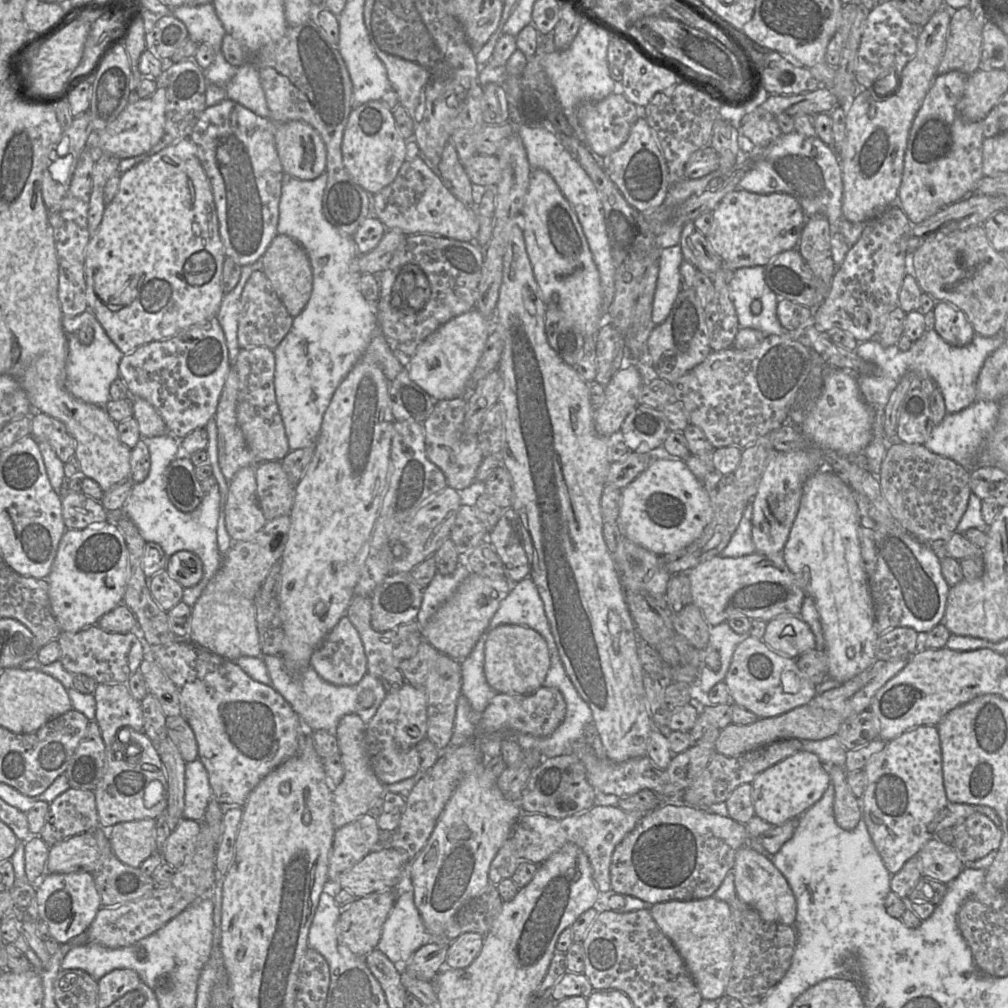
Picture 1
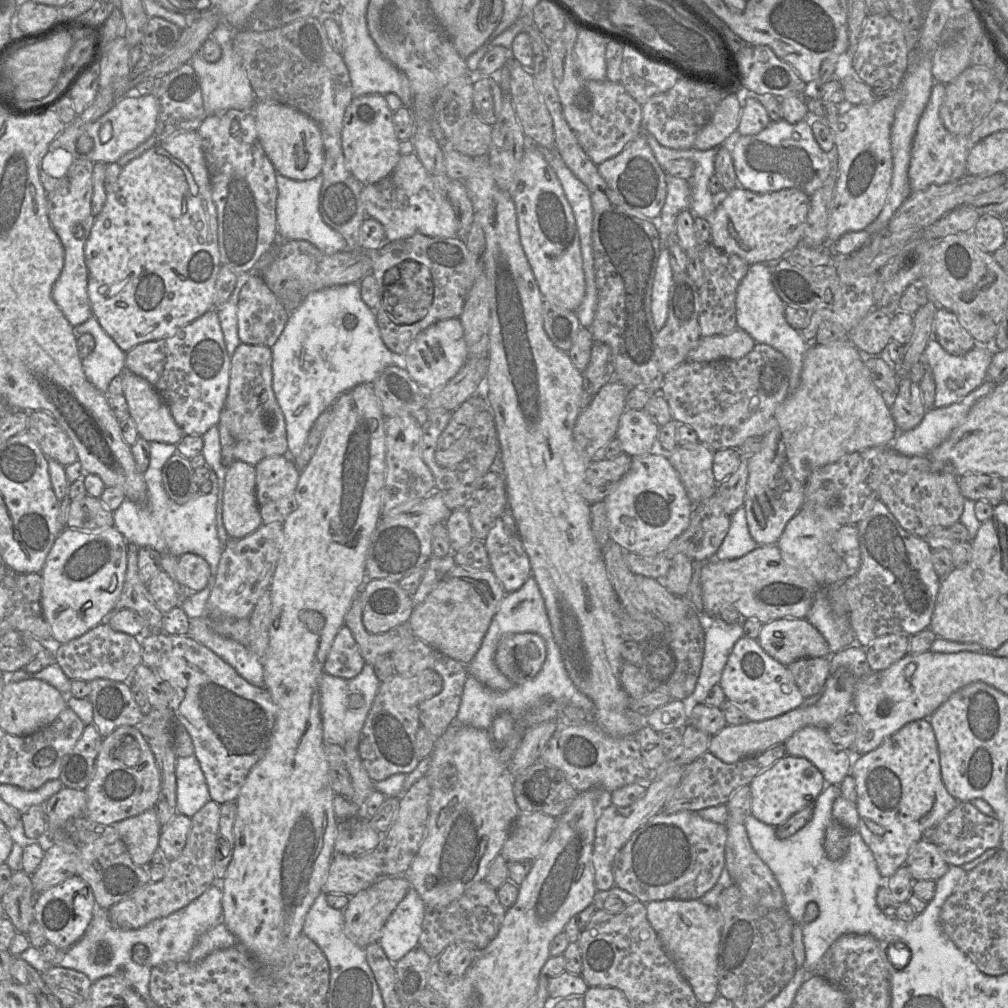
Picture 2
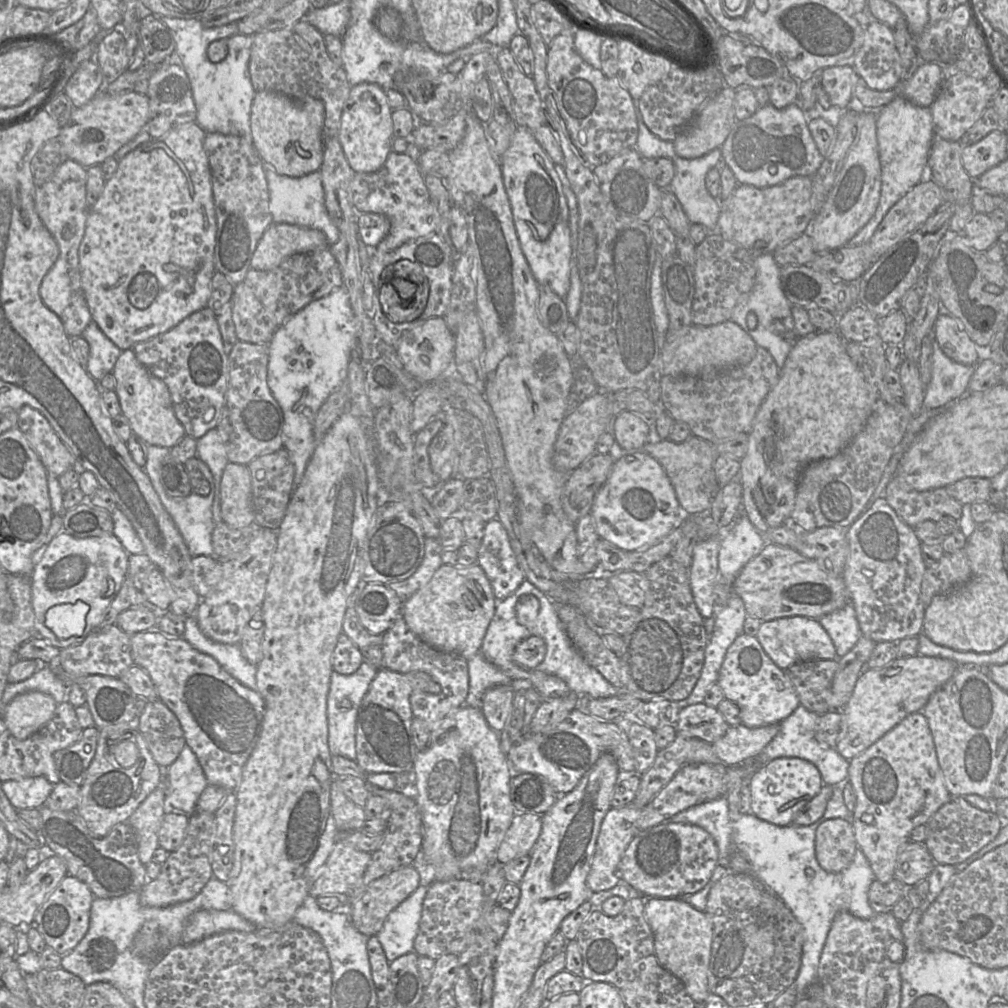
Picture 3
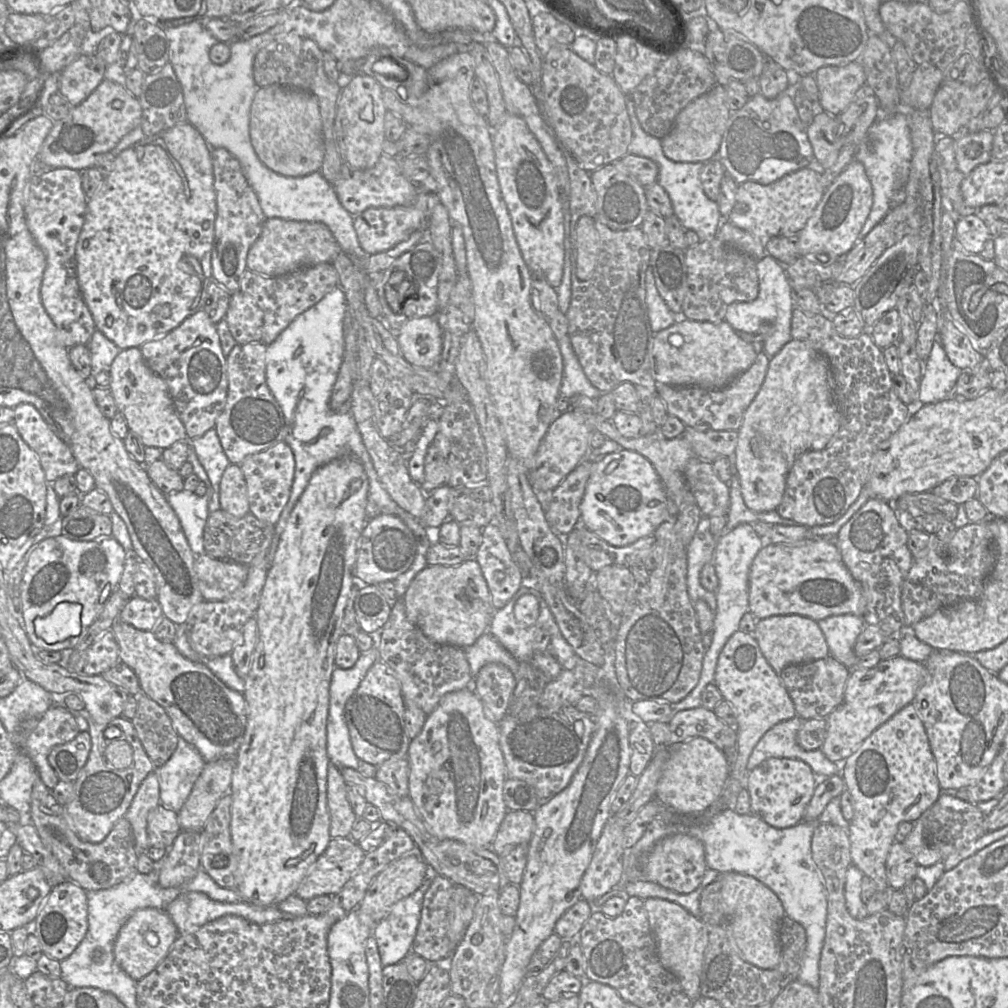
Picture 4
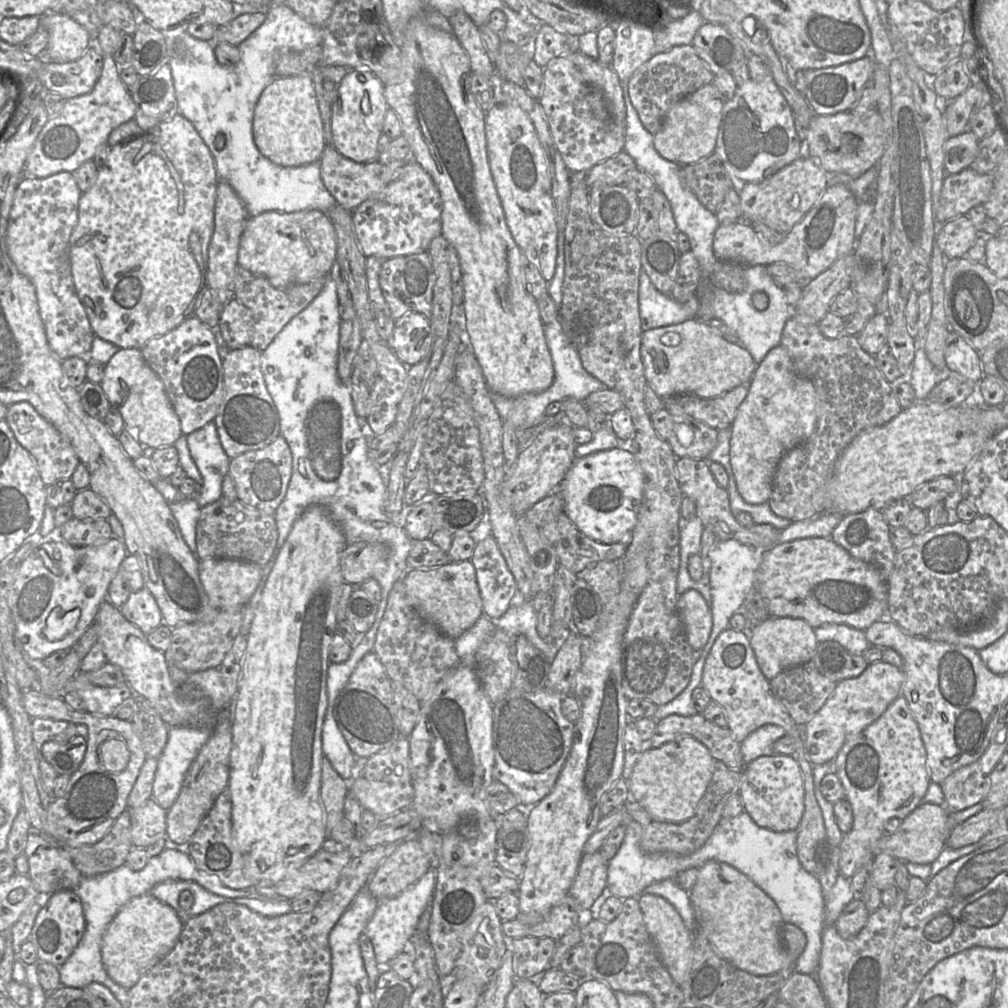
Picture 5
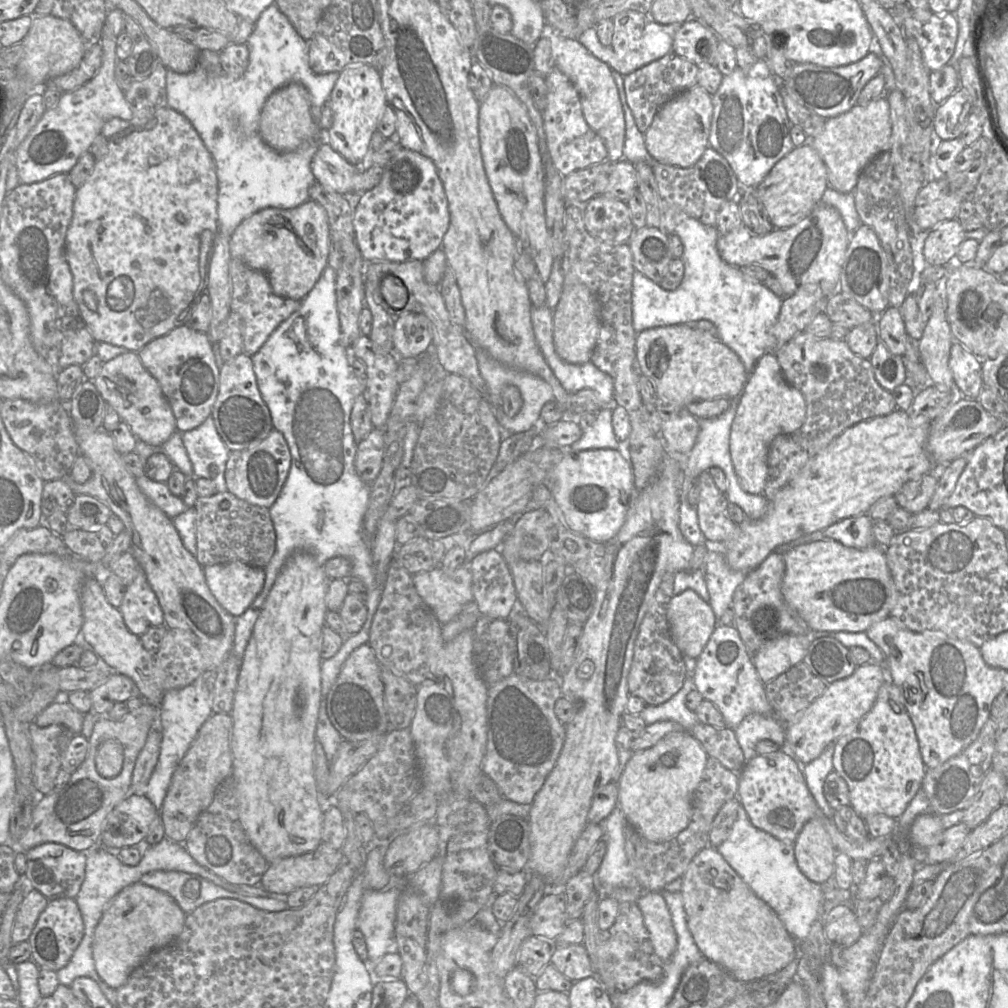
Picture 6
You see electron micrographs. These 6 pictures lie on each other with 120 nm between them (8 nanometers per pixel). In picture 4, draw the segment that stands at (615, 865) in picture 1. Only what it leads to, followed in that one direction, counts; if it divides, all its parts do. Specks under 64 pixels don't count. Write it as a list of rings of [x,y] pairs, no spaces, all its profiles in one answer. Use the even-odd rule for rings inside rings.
[[[684,833],[663,838],[641,860],[642,878],[684,894],[699,887],[707,869],[703,843]]]

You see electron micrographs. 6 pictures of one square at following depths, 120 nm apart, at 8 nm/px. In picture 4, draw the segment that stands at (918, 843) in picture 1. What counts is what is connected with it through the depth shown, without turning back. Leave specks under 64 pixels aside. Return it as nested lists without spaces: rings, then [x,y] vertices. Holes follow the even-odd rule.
[[[913,704],[903,707],[863,741],[843,763],[841,778],[853,798],[854,816],[848,827],[852,864],[873,879],[878,892],[884,891],[889,888],[886,859],[895,842],[898,825],[903,821],[917,820],[935,804],[942,792],[928,736]]]

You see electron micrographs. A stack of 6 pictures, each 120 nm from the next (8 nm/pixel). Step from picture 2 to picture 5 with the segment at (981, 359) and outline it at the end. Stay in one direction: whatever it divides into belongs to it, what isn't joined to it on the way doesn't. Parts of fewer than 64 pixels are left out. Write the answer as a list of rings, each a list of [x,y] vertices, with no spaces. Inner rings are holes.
[[[924,349],[915,352],[912,366],[908,372],[908,382],[911,384],[917,399],[927,399],[931,390],[940,382],[951,376],[951,371],[936,368],[927,358]]]

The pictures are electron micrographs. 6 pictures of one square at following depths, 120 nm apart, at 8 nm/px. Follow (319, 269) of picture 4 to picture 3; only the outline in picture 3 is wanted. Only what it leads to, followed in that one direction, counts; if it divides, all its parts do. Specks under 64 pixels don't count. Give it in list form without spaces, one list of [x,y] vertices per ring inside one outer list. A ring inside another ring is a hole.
[[[325,248],[295,254],[271,270],[260,271],[250,268],[243,282],[251,287],[271,320],[279,327],[312,301],[325,297],[341,287],[343,278],[337,260],[331,250]]]

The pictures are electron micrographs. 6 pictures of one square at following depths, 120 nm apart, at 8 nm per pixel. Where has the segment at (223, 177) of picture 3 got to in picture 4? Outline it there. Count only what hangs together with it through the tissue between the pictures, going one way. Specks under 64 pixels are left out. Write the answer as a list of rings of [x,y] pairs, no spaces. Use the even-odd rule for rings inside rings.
[[[223,147],[211,148],[210,154],[216,197],[212,279],[231,294],[240,290],[240,278],[247,269],[249,249],[261,235],[266,217],[238,159]]]

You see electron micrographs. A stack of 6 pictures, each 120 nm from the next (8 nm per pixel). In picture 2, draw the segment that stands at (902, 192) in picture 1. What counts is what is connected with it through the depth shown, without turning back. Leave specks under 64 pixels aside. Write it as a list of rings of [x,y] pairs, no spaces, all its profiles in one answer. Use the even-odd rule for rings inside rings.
[[[934,83],[930,99],[918,122],[908,169],[912,192],[924,190],[932,184],[941,185],[955,181],[967,174],[967,156],[971,147],[976,143],[972,143],[969,137],[956,136],[944,127],[939,111],[945,92],[945,84]]]

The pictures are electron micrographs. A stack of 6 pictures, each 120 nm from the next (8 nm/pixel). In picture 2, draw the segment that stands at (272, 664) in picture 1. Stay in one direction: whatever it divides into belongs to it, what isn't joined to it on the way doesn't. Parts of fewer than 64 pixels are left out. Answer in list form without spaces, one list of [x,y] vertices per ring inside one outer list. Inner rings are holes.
[[[366,663],[362,671],[352,679],[335,677],[323,672],[319,681],[319,693],[324,743],[337,744],[344,747],[348,740],[356,740],[356,745],[359,745],[363,725],[378,692],[380,683],[373,667]],[[352,694],[363,696],[364,705],[361,708],[349,708],[348,698]]]

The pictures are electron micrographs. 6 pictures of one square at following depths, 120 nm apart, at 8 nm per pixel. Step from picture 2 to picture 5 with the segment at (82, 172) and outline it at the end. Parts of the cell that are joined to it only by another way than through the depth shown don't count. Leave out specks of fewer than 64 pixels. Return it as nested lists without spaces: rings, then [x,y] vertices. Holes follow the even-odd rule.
[[[71,172],[46,178],[24,178],[14,194],[7,227],[8,254],[18,271],[34,285],[41,320],[50,349],[64,361],[80,357],[92,362],[95,334],[75,290],[70,264],[70,237],[78,222],[82,195]]]

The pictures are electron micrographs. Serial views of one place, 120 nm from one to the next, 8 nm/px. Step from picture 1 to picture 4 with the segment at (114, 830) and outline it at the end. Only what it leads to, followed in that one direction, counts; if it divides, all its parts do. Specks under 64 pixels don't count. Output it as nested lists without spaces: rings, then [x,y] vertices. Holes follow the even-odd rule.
[[[155,769],[142,781],[125,814],[132,827],[137,856],[147,852],[150,847],[147,817],[149,812],[158,805],[160,805],[160,785],[157,769]]]

